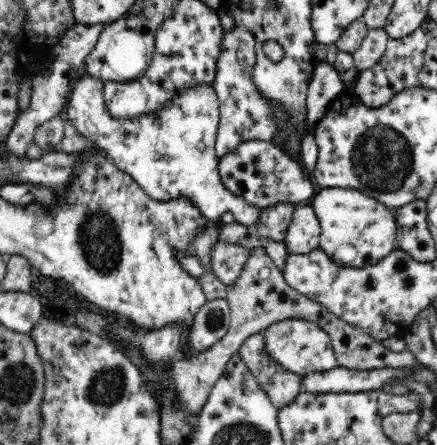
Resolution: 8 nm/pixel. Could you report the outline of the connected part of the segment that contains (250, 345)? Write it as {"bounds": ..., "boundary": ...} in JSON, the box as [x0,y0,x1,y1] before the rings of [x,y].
{"bounds":[237,333,303,411],"boundary":[[[261,333],[247,336],[237,352],[250,375],[256,379],[260,389],[269,396],[272,405],[279,411],[290,407],[303,392],[298,376],[288,373],[282,366],[276,365],[272,359],[266,357]]]}

